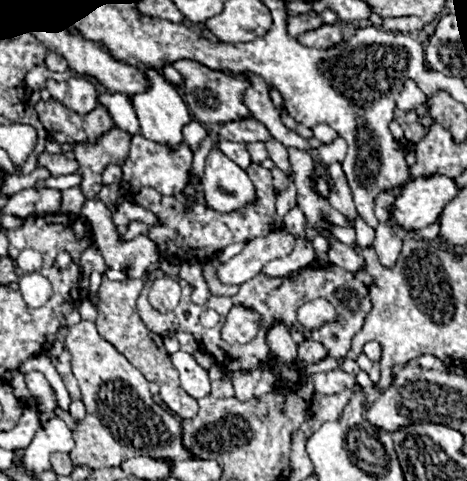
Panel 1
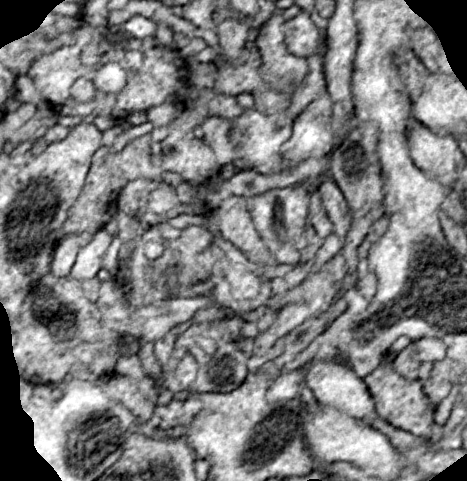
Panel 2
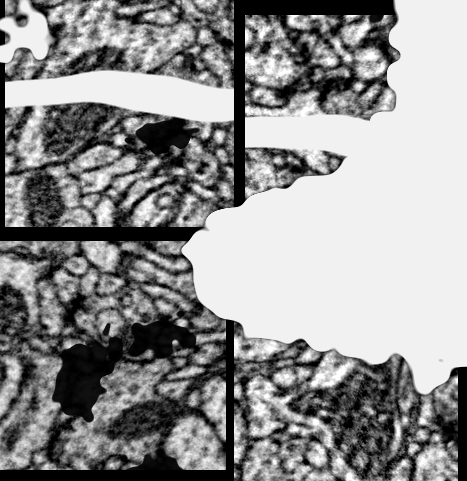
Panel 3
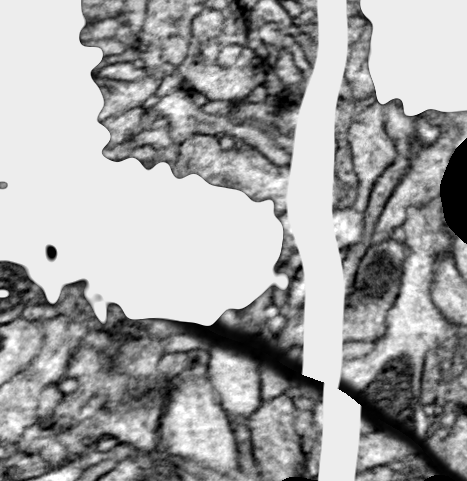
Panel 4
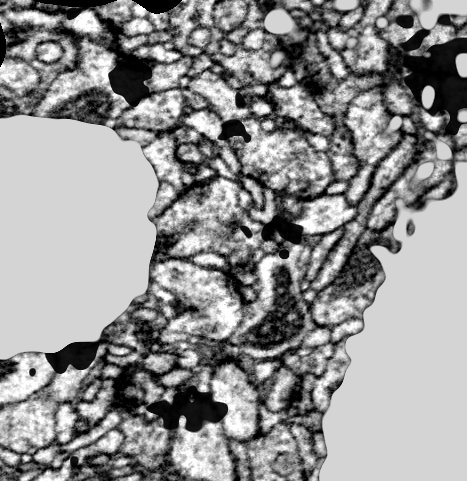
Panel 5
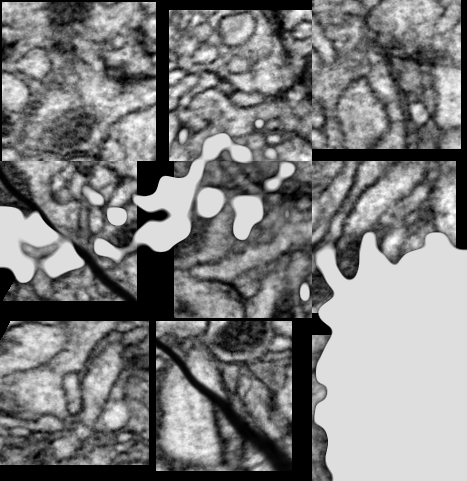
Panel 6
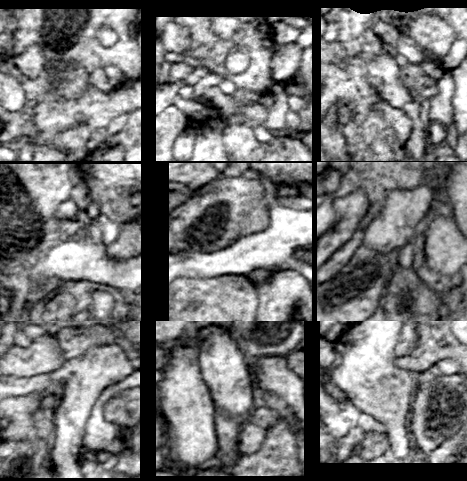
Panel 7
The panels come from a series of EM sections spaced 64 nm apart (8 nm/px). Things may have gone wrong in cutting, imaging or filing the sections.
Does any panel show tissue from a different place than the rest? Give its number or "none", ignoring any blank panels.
none

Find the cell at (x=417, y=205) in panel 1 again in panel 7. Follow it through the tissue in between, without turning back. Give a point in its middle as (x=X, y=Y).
(x=224, y=368)

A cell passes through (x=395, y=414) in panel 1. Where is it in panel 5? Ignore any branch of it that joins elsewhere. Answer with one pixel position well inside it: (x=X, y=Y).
(x=23, y=428)

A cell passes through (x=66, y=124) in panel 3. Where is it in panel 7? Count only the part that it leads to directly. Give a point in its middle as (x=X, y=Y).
(x=67, y=124)

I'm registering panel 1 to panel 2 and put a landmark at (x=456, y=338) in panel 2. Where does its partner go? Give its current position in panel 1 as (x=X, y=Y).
(x=410, y=75)

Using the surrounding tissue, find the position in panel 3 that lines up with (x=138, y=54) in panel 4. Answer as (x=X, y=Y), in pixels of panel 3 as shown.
(x=173, y=0)

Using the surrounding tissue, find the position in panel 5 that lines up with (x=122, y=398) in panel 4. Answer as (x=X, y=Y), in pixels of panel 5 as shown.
(x=134, y=421)

